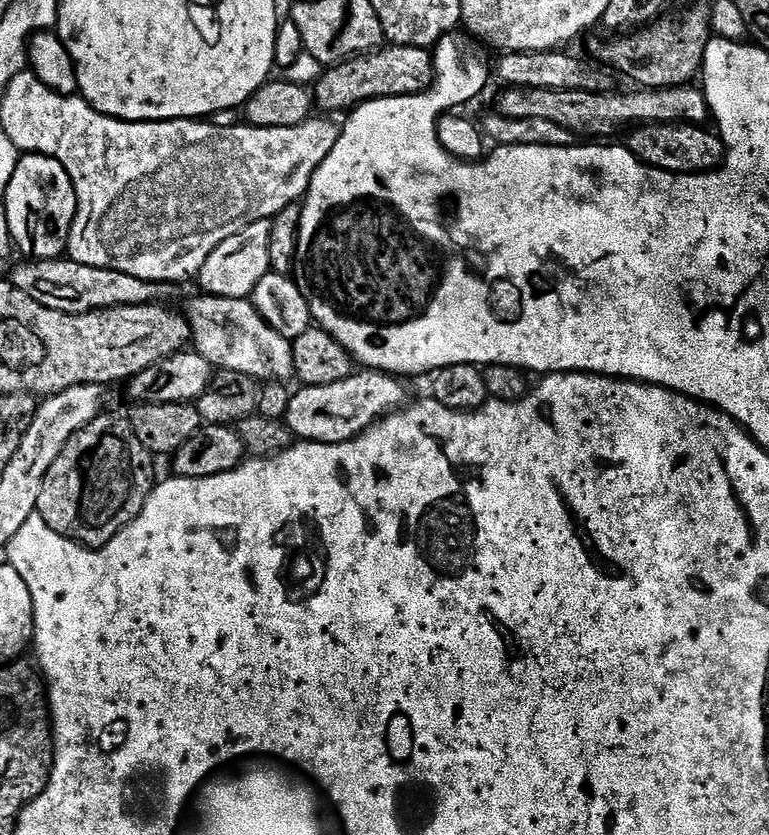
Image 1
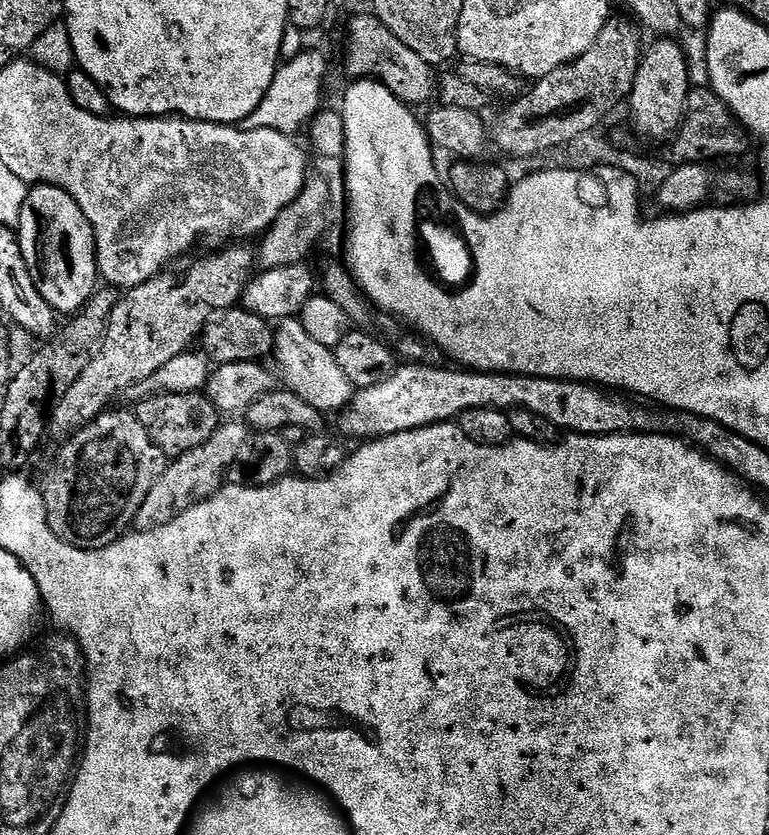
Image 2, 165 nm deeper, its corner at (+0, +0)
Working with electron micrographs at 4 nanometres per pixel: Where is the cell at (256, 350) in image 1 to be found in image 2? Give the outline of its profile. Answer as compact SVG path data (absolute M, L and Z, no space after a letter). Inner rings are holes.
M281 319L274 328L274 357L279 379L283 387L292 391L306 402L325 414L339 413L348 407L354 395L350 378L338 366L333 349L322 346L322 342L314 342L304 328L303 319Z

